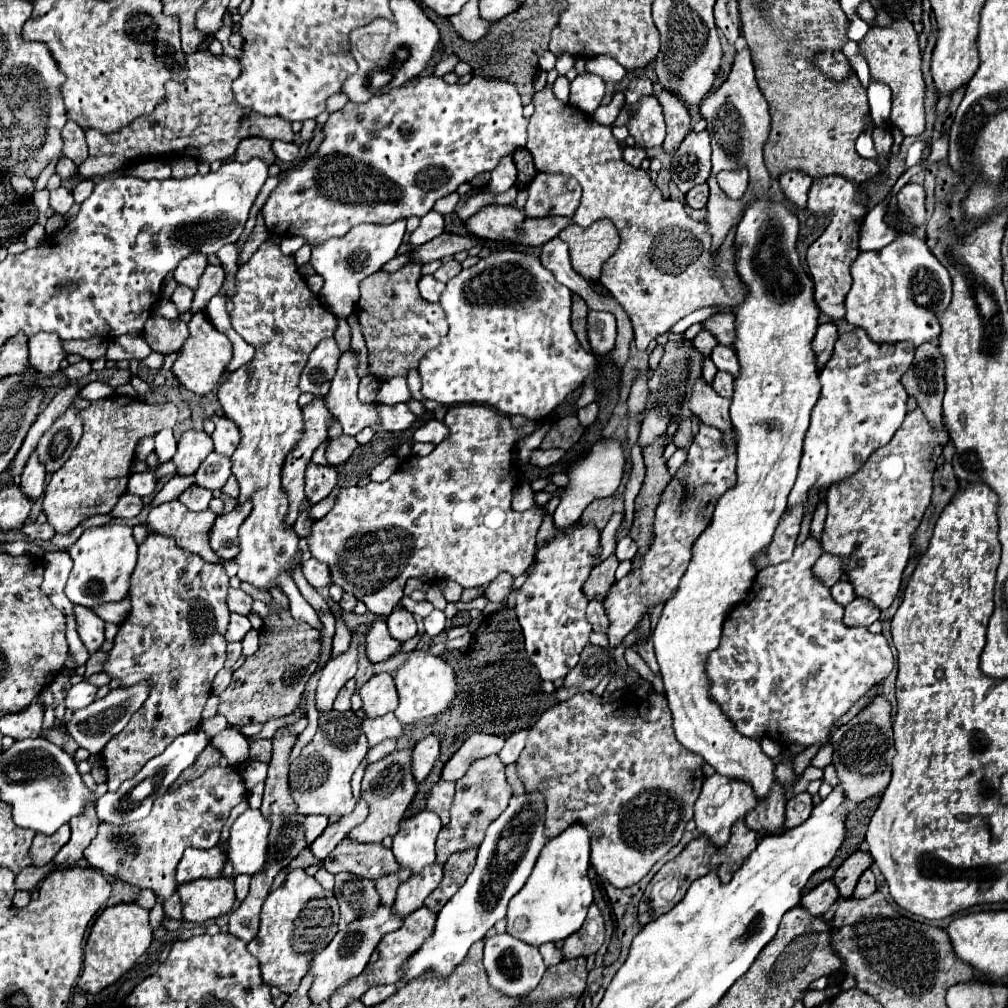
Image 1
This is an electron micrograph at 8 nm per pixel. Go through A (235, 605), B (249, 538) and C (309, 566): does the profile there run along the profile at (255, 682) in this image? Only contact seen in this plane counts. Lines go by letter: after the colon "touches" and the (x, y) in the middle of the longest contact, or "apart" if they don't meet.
A: touches (247, 593)
B: touches (255, 586)
C: apart

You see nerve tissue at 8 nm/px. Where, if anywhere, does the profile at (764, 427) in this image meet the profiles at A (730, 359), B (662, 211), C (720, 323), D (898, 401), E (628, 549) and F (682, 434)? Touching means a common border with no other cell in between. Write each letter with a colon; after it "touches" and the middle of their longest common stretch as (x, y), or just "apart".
A: touches (737, 360)
B: touches (736, 270)
C: touches (734, 327)
D: touches (804, 437)
E: apart
F: apart

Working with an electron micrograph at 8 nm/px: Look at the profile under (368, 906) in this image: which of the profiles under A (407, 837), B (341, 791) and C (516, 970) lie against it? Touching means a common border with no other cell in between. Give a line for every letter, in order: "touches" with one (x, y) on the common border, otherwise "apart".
A: apart
B: apart
C: apart

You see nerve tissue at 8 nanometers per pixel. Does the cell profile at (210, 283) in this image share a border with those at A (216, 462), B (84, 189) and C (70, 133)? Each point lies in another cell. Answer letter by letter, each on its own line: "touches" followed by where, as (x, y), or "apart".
A: apart
B: apart
C: apart

